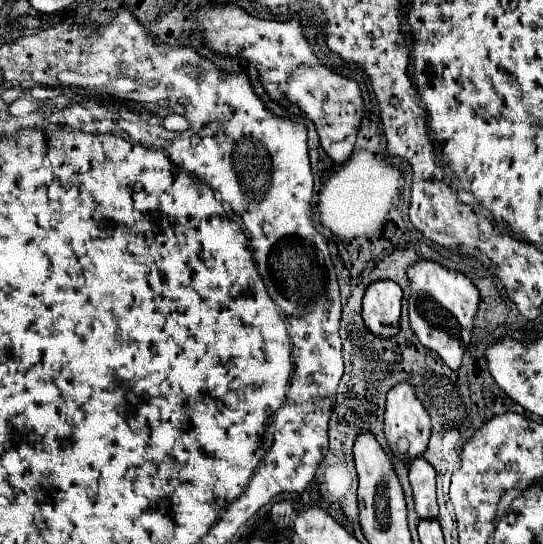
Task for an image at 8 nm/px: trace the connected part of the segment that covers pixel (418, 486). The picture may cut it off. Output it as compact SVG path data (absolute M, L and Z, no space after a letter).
M416 458L410 464L410 484L412 484L414 508L416 508L418 518L436 520L438 516L436 472L424 458Z

